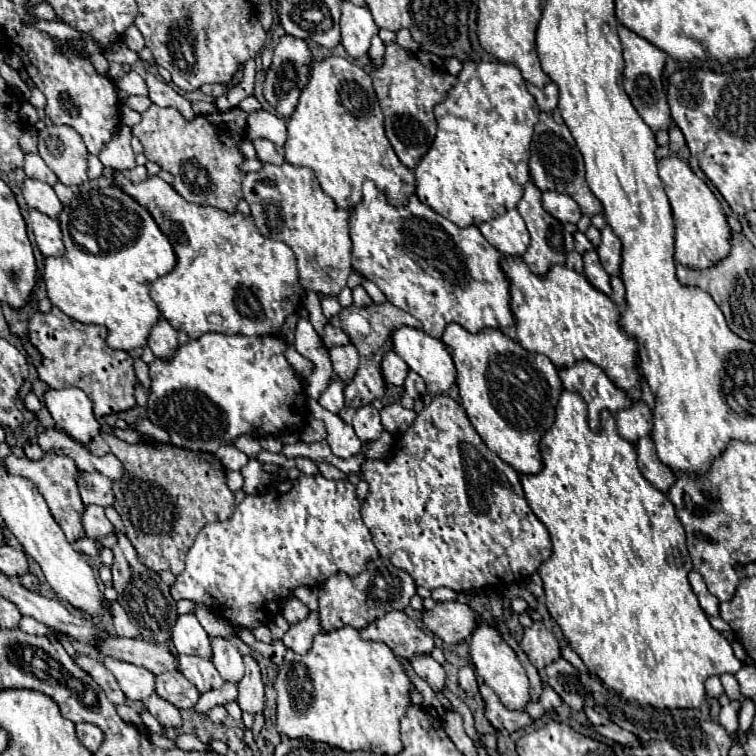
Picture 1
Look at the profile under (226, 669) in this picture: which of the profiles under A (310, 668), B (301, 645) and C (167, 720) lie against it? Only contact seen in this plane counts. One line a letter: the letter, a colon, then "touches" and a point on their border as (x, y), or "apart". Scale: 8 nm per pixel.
A: apart
B: apart
C: apart

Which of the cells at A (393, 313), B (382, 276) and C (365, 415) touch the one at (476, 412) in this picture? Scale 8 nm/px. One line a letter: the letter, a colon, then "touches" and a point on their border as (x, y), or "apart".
A: apart
B: touches (467, 329)
C: apart

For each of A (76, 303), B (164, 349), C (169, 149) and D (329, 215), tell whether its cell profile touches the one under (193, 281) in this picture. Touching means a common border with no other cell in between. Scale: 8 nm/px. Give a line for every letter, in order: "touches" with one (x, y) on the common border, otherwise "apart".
A: touches (162, 233)
B: touches (169, 323)
C: touches (200, 204)
D: touches (285, 244)

